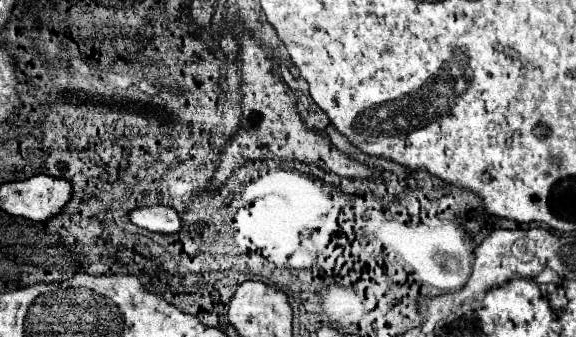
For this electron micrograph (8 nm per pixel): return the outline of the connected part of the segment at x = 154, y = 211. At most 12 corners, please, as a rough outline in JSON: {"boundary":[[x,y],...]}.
{"boundary":[[141,206],[129,220],[149,232],[175,234],[181,218],[167,206]]}

